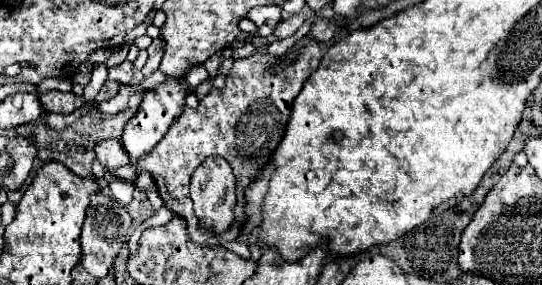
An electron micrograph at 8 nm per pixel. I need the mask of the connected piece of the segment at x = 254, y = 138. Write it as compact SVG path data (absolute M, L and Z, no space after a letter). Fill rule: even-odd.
M299 38L297 46L303 50L301 58L285 66L281 74L269 76L269 64L273 64L271 54L251 54L247 58L235 60L233 78L227 76L227 82L221 90L213 88L199 102L197 110L185 108L185 112L171 124L163 140L153 148L153 152L149 152L149 156L143 156L137 162L141 170L147 170L153 176L157 192L163 198L165 206L185 220L190 241L203 246L222 246L223 242L231 242L237 238L239 228L245 220L243 188L249 186L249 180L253 180L253 176L269 162L271 152L277 148L285 134L295 96L301 92L305 80L311 76L311 72L319 66L323 58L319 44L315 44L313 40ZM207 156L225 158L235 174L235 222L239 226L231 226L220 235L209 235L199 227L199 220L189 196L189 178Z

